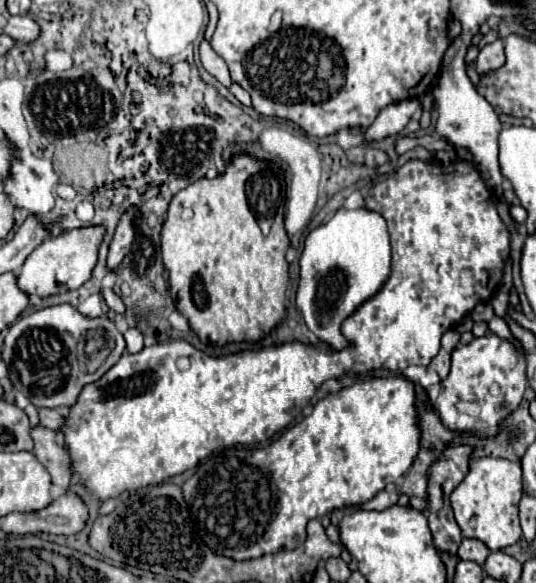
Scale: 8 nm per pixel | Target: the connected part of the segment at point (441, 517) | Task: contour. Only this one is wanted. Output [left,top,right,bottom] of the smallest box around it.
[429,445,471,553]

